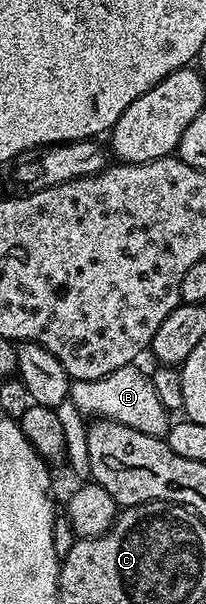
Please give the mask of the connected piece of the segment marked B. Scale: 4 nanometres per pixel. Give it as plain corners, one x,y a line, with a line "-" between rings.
132,363
116,369
105,377
99,377
95,381
73,380
71,384
71,401
81,411
85,418
100,418
102,420
114,420
123,426
131,426
135,430
143,430
143,434
164,437
169,431
171,423
170,413
166,412
163,402
159,402
159,394
155,394
155,386
148,375
145,376

